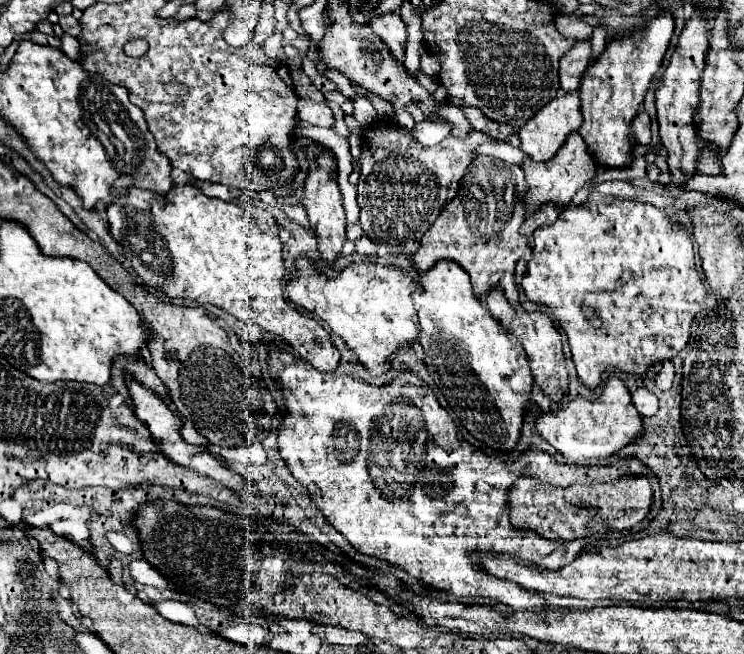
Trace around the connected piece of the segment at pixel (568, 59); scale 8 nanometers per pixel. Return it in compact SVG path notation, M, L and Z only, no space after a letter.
M578 40L562 58L560 58L560 88L564 92L572 92L580 88L582 74L588 66L592 52L590 40Z

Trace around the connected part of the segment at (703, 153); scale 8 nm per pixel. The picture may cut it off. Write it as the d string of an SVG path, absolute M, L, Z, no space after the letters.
M702 144L700 148L700 158L698 158L698 174L720 174L720 154L710 154L710 150L706 150L706 144Z

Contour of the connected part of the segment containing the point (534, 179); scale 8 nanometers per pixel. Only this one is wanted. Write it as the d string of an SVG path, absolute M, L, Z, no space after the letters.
M570 132L570 138L566 138L562 150L558 150L558 154L550 158L550 162L526 160L522 168L526 172L526 184L528 184L528 190L524 194L524 206L528 210L536 210L540 204L546 202L566 206L574 198L574 194L596 176L596 158L586 146L584 138L578 132Z

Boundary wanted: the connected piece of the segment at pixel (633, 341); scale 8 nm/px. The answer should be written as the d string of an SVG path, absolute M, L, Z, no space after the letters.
M612 198L606 204L606 210L600 210L598 206L572 206L566 208L558 220L554 220L552 224L544 224L534 232L534 248L532 248L532 260L528 262L526 274L520 282L520 286L524 288L526 296L534 302L544 302L546 306L552 308L560 328L566 332L568 336L568 344L572 350L572 362L578 370L578 378L588 386L588 388L596 388L600 384L600 376L606 370L622 370L622 372L634 372L644 376L648 366L666 358L674 358L690 340L690 326L696 320L698 314L702 314L704 310L708 310L710 306L714 306L714 298L708 294L698 270L696 270L696 254L694 254L694 242L692 242L692 234L678 224L678 228L674 230L672 220L668 218L666 212L662 212L660 208L652 206L652 204L642 204L636 200L622 200L622 198Z

